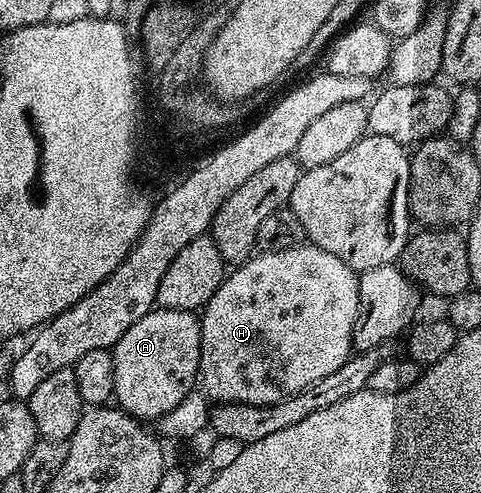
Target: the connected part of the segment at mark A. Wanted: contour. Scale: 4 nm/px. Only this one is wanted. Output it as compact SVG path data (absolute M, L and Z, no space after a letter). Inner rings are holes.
M156 307L141 322L133 322L125 334L115 343L111 352L113 358L114 403L124 412L140 421L158 421L160 417L173 410L185 396L196 387L199 375L199 355L201 354L201 320L195 312L182 312Z

